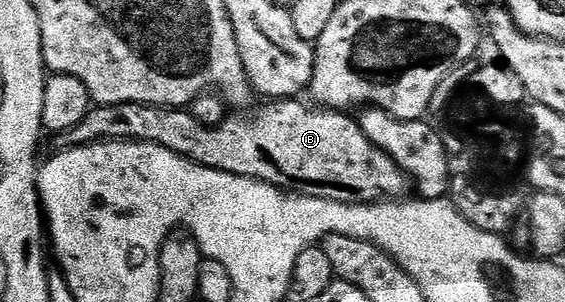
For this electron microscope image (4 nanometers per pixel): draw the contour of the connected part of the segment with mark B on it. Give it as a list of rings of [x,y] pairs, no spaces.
[[[271,100],[263,105],[267,106],[260,110],[232,113],[216,126],[201,124],[187,108],[147,106],[144,102],[96,105],[85,116],[85,120],[81,120],[81,124],[63,134],[54,135],[54,149],[67,152],[74,147],[88,146],[94,142],[152,142],[205,168],[267,182],[284,192],[307,194],[311,198],[342,202],[385,202],[399,200],[406,195],[403,193],[409,190],[407,175],[388,154],[375,148],[350,113],[326,108],[310,110],[309,107],[302,106],[299,100]]]

